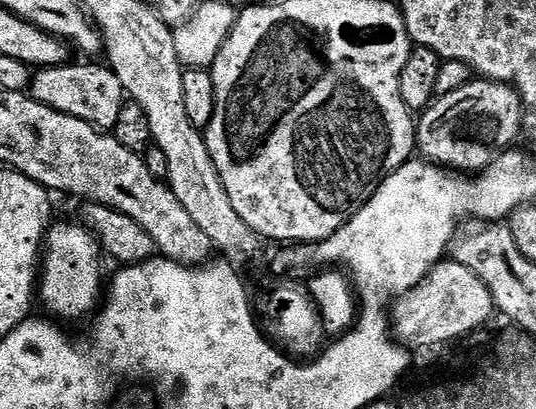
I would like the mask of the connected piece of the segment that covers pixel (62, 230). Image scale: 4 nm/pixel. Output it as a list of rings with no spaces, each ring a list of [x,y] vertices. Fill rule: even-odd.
[[[55,222],[50,225],[45,241],[45,251],[41,256],[41,279],[37,284],[37,296],[40,301],[43,299],[44,310],[52,312],[52,314],[47,314],[54,317],[56,321],[79,320],[82,316],[90,317],[96,311],[101,300],[101,289],[105,284],[103,268],[99,265],[99,254],[101,256],[99,241],[87,231],[82,223],[58,224]]]

